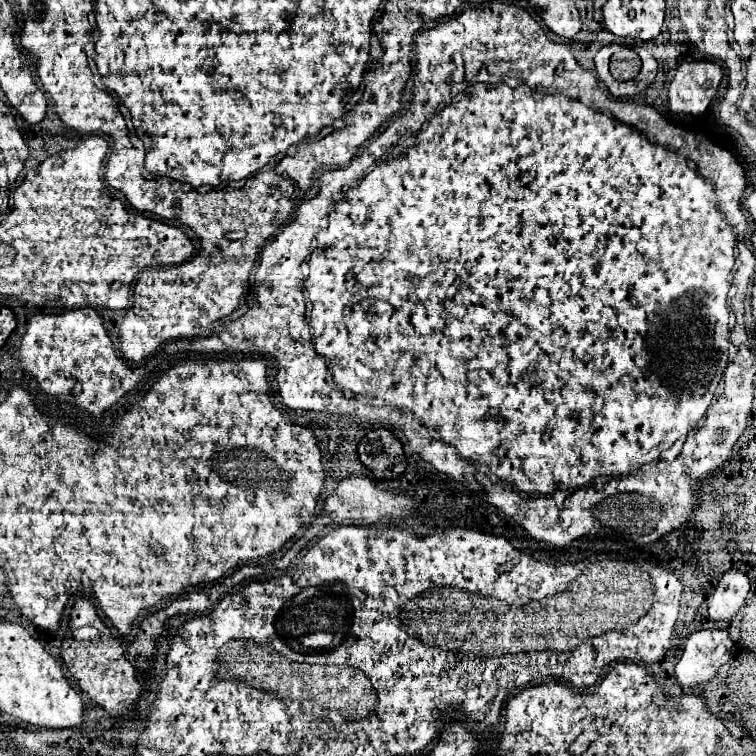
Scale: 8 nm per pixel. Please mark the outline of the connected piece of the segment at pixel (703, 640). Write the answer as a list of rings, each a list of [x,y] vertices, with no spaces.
[[[701,630],[689,636],[675,666],[675,682],[681,688],[697,688],[715,678],[715,672],[729,660],[733,642],[727,630]]]

